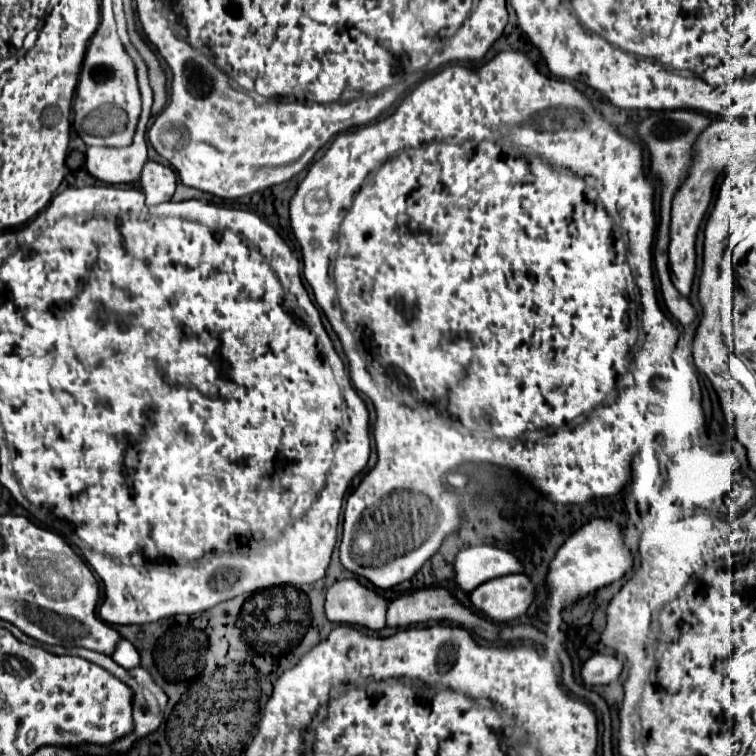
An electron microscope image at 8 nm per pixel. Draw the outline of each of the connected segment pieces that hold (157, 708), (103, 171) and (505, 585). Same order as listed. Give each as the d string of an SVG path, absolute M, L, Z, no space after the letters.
M82 648L82 658L102 666L110 674L114 674L118 680L122 680L126 686L130 686L136 692L136 702L134 702L134 720L136 720L136 732L134 732L134 742L140 742L144 736L156 732L160 724L164 722L164 708L166 708L166 694L164 690L152 680L152 676L144 668L132 668L126 670L110 656L84 650Z
M142 110L134 144L128 148L100 148L90 146L86 150L86 168L88 172L108 184L132 184L140 180L140 172L148 162L148 144L146 144L146 124L150 116Z
M508 574L480 584L470 598L494 622L508 622L530 608L536 598L536 586L526 574Z

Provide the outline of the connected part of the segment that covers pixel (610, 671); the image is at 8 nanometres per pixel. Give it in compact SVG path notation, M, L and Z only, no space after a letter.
M594 654L582 666L582 680L588 686L604 686L618 680L622 662L612 654Z

